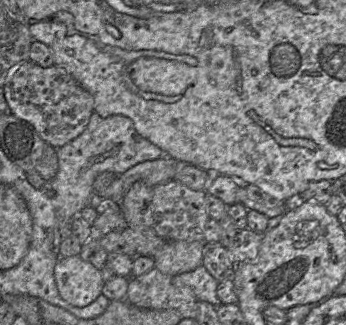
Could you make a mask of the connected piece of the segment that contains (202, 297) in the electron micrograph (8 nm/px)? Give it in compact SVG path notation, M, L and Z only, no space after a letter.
M203 264L193 271L174 276L173 283L177 286L190 287L198 301L206 301L216 307L221 305L217 296L219 281L208 272Z

